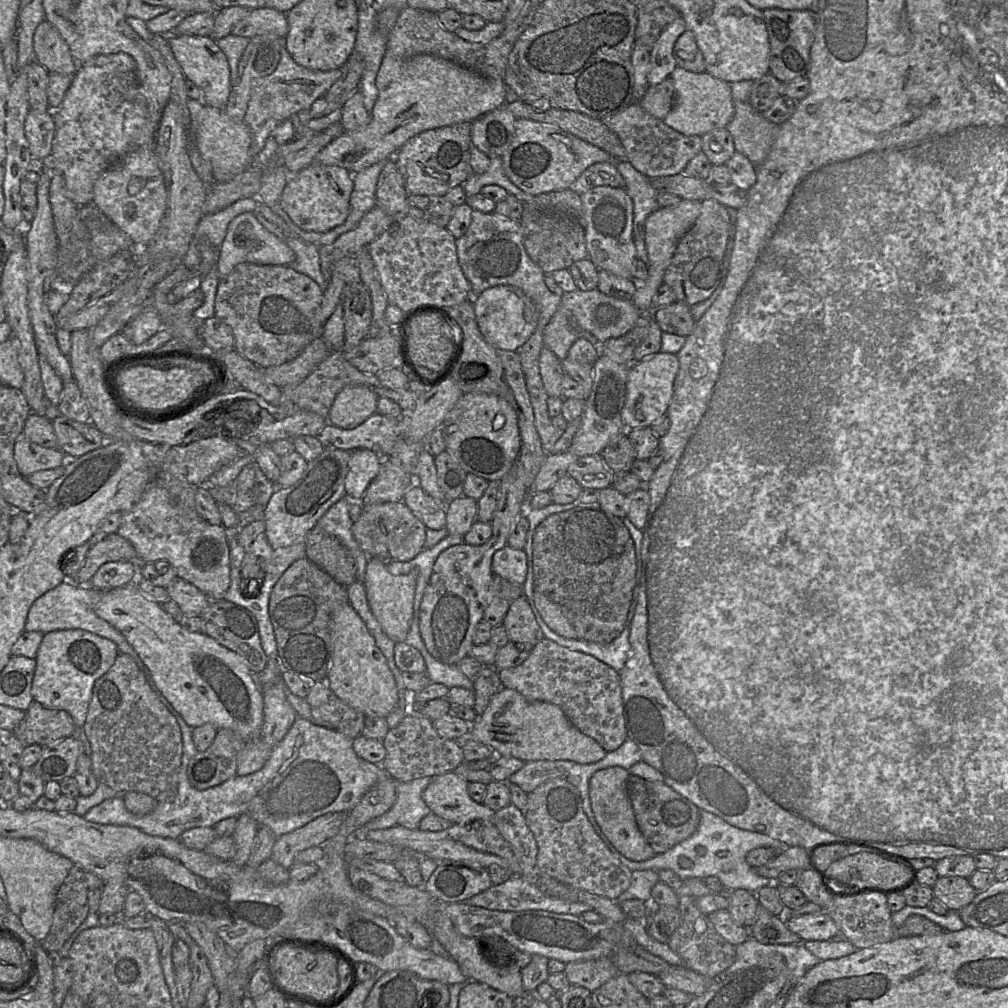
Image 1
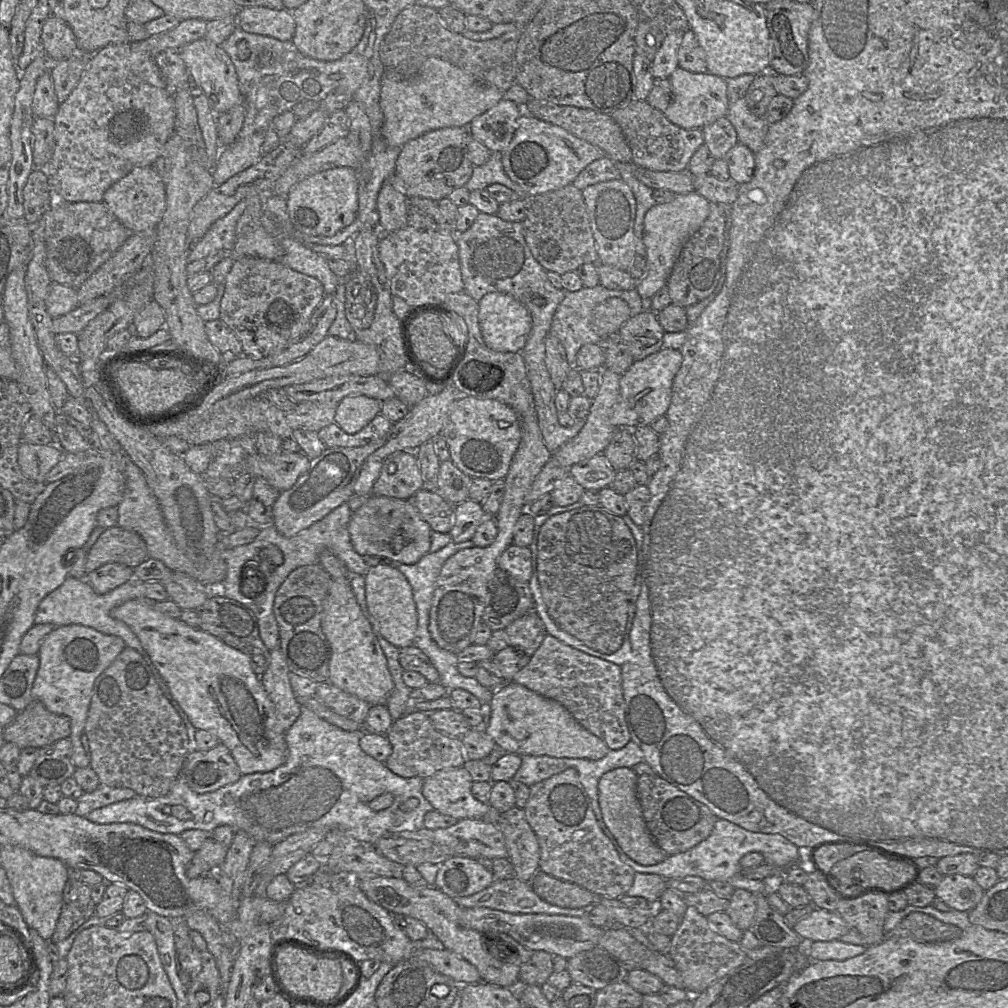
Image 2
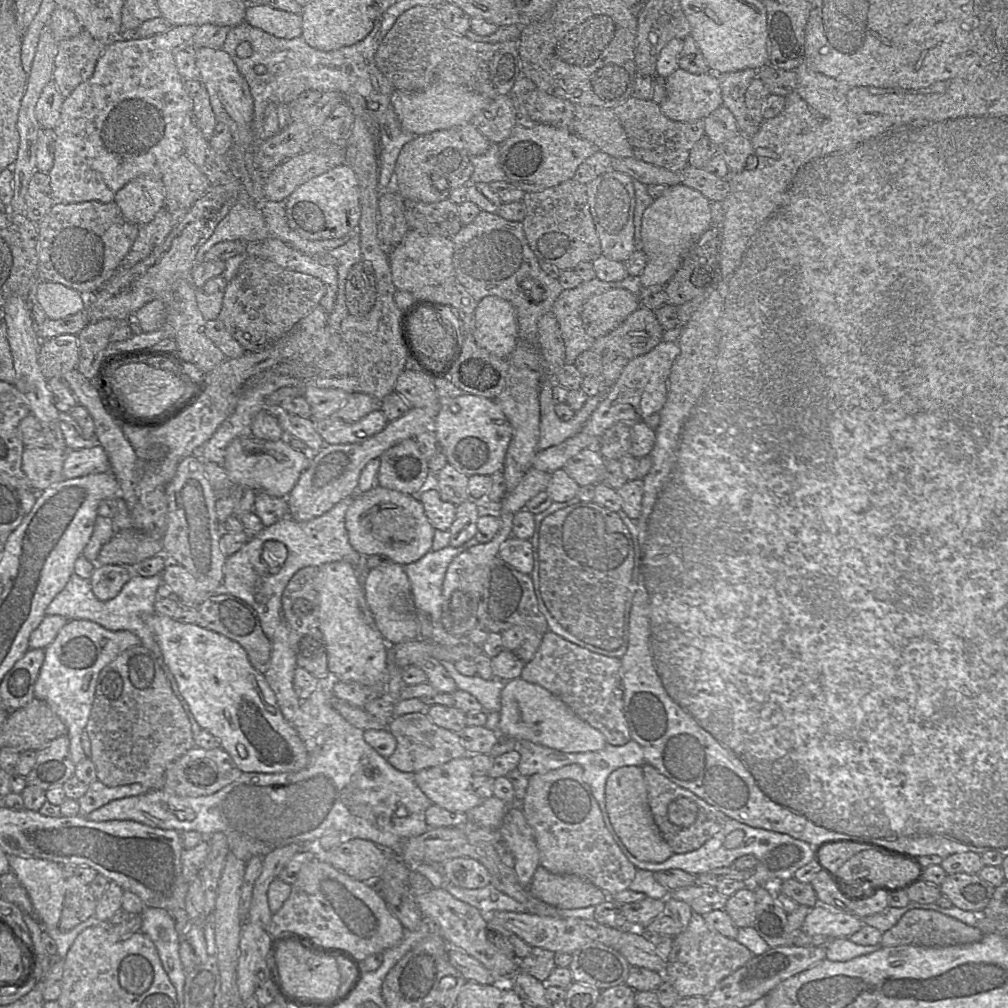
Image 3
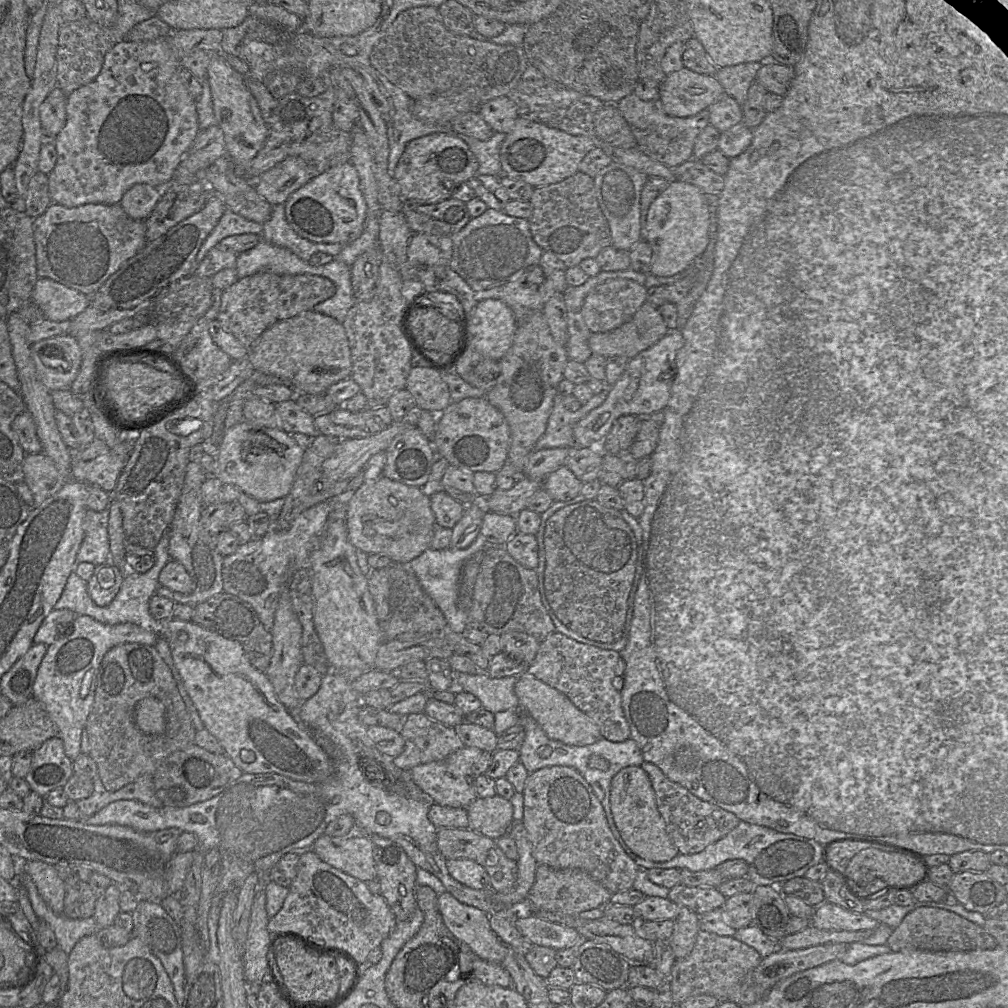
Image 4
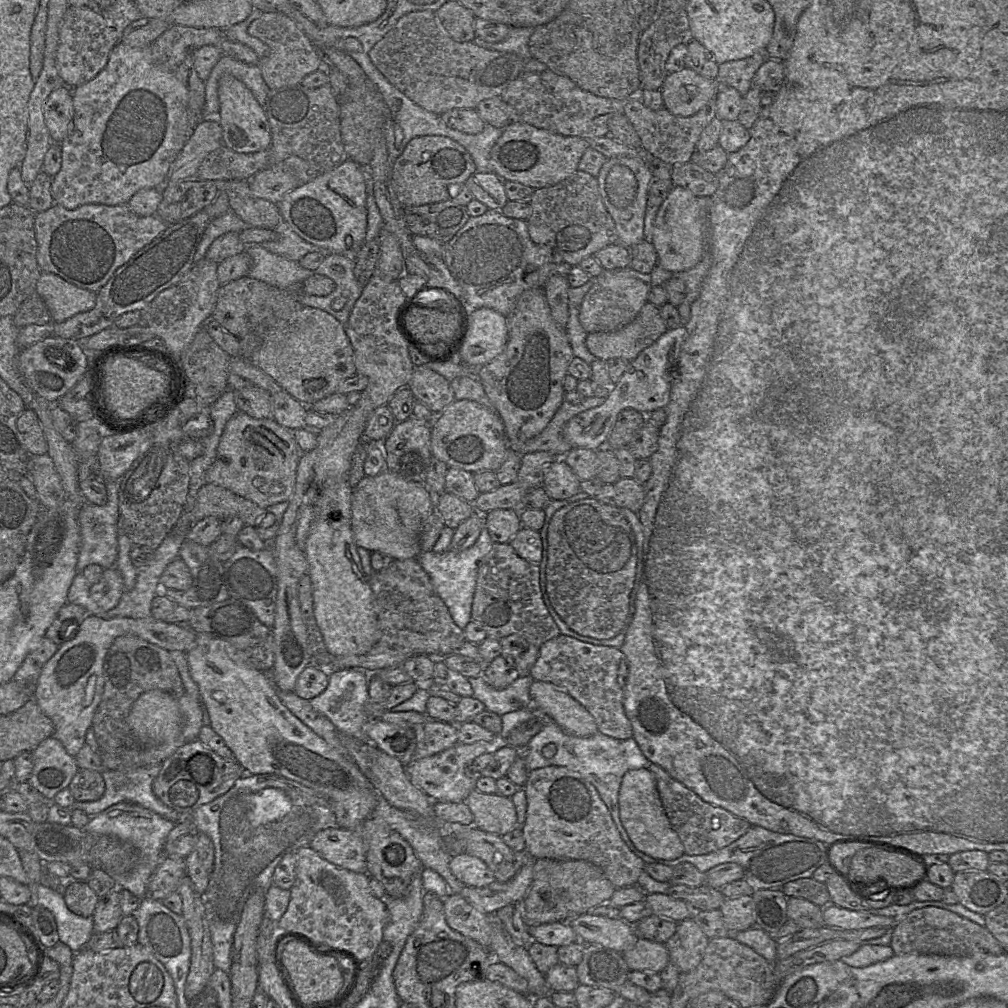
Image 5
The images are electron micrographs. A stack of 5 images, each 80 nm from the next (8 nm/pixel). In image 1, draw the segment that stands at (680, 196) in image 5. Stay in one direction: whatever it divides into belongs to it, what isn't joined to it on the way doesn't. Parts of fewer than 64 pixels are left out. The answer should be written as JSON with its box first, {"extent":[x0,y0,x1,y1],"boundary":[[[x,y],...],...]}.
{"extent":[631,200,701,313],"boundary":[[[680,200],[674,206],[656,209],[646,218],[644,225],[644,239],[648,255],[648,276],[645,281],[639,283],[631,298],[632,303],[640,313],[648,313],[652,308],[652,298],[658,287],[663,283],[665,270],[671,262],[677,244],[683,235],[693,226],[700,211],[701,201]]]}

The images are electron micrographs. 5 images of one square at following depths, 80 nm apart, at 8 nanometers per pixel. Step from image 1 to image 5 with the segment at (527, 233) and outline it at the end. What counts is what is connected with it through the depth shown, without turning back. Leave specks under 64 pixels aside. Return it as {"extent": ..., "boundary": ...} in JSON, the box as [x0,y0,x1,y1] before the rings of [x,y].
{"extent":[526,170,618,266],"boundary":[[[576,170],[555,185],[534,190],[529,204],[531,214],[526,222],[533,242],[553,248],[571,266],[618,242],[615,222],[603,204],[597,178],[587,172]]]}

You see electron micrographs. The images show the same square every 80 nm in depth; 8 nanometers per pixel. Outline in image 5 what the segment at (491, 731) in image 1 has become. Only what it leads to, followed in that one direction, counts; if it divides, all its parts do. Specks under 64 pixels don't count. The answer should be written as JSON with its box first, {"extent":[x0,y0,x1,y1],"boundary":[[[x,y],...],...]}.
{"extent":[530,680,599,738],"boundary":[[[534,680],[530,695],[532,706],[551,718],[565,733],[583,738],[599,731],[595,718],[566,689]]]}

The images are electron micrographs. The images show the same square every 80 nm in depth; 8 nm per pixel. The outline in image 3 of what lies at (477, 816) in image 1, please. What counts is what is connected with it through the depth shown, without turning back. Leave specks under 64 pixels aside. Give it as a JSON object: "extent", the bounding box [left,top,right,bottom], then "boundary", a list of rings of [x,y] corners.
{"extent":[414,754,483,813],"boundary":[[[472,754],[422,769],[414,777],[418,787],[433,804],[451,812],[468,813],[483,801],[473,788]]]}

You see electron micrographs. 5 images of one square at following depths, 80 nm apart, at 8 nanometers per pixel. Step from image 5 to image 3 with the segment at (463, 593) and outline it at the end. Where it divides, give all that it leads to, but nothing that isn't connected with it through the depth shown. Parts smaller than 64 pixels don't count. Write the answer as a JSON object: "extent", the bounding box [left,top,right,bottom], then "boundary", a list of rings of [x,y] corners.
{"extent":[402,538,479,645],"boundary":[[[473,538],[459,547],[453,547],[449,545],[438,551],[429,551],[418,561],[402,566],[403,570],[409,578],[411,584],[411,593],[417,611],[425,612],[430,616],[430,620],[432,622],[432,631],[430,633],[430,639],[439,644],[458,645],[461,642],[466,642],[466,637],[458,637],[451,635],[444,629],[442,625],[442,586],[445,573],[451,561],[458,554],[462,553],[463,551],[478,543],[479,542],[476,541],[475,538]]]}

